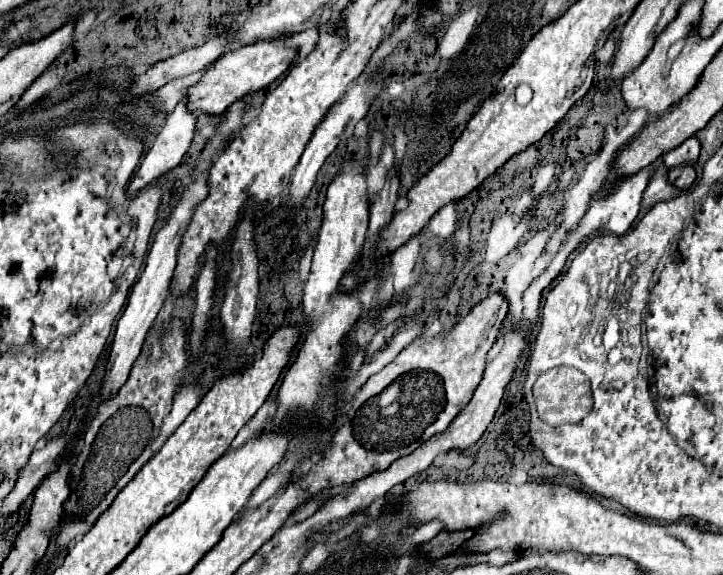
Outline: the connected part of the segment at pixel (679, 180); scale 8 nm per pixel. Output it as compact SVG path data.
M679 166L679 168L671 168L669 170L669 180L671 184L675 184L679 190L689 190L695 182L695 168L693 166Z

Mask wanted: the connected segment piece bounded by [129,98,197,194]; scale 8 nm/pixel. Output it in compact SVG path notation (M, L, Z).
M183 98L183 100L175 106L175 110L167 116L165 126L161 128L161 132L159 132L157 138L155 138L155 144L151 146L151 150L149 150L147 156L143 158L143 162L141 162L141 166L139 166L139 170L137 170L137 174L133 176L133 180L131 180L131 184L129 184L129 194L135 194L135 192L139 192L141 188L149 186L151 182L155 182L159 176L163 176L165 172L169 172L171 168L175 168L175 166L183 160L185 152L187 152L189 146L191 146L193 132L195 132L195 124L197 124L197 112L191 112L191 110L187 108L187 98Z

